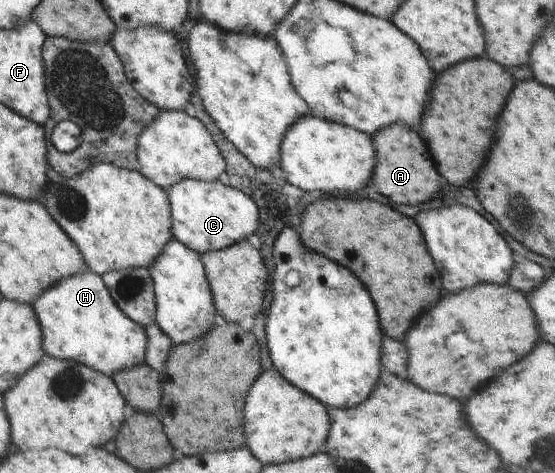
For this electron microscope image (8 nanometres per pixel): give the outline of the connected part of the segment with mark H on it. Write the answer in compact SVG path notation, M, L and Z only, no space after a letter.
M92 270L63 279L45 291L32 304L33 310L44 334L45 354L57 359L70 359L72 362L90 367L108 377L115 373L132 369L144 362L147 351L145 328L128 318L113 301L103 278Z

